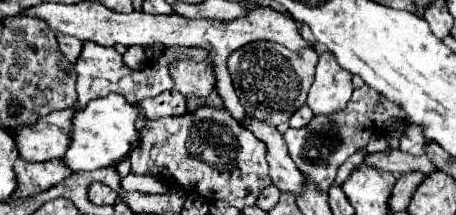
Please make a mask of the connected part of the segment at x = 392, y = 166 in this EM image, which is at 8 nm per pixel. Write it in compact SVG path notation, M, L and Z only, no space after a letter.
M386 149L386 151L380 151L380 153L374 153L374 155L368 155L366 157L366 163L372 163L376 167L382 167L386 171L392 171L392 173L410 173L410 171L420 171L424 175L436 171L436 165L432 165L432 161L428 161L428 157L412 157L404 151L394 151L394 149Z

